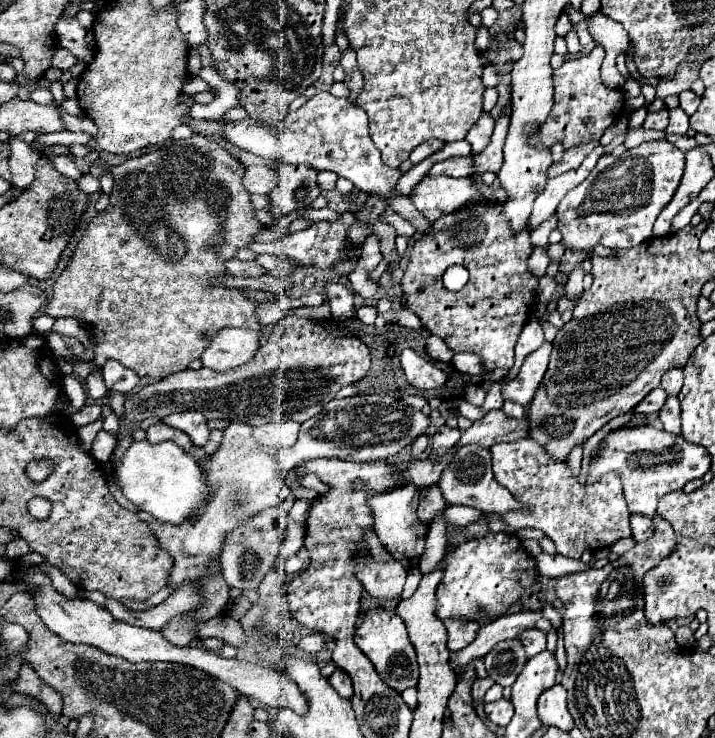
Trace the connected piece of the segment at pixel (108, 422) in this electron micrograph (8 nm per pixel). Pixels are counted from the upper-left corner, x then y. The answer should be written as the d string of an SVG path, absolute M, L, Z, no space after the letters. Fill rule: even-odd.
M103 406L101 410L103 410L103 412L101 412L103 430L107 430L107 432L111 432L111 434L117 434L117 430L119 430L119 418L117 418L117 414L113 412L111 406Z

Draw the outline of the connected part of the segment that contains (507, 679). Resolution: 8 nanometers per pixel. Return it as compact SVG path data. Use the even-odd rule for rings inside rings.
M503 640L491 650L491 654L487 654L483 658L483 662L485 662L489 678L493 678L497 684L501 684L505 688L505 686L513 686L515 678L519 676L521 668L525 666L527 658L523 654L521 642Z

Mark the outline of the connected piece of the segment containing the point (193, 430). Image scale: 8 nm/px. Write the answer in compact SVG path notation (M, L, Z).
M179 412L179 414L169 414L163 418L163 424L171 428L179 428L189 438L193 440L195 446L203 446L209 438L209 428L207 428L207 418L199 412Z

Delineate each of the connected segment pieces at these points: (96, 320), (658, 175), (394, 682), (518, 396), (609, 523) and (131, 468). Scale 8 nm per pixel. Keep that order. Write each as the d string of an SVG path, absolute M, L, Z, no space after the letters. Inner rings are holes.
M193 134L187 140L173 142L169 148L155 150L155 152L139 156L139 158L129 158L129 160L125 160L119 166L111 166L109 172L113 174L115 182L119 182L119 200L121 200L121 204L119 206L109 206L105 212L99 212L87 224L87 230L81 236L79 244L75 246L67 268L59 274L59 278L53 284L53 290L51 290L51 296L47 298L43 314L53 316L53 318L75 316L75 318L83 320L85 324L89 324L95 330L95 340L97 340L97 348L95 348L97 366L103 366L107 358L113 358L113 360L121 362L123 366L131 368L133 372L137 372L139 376L151 376L155 380L161 380L161 378L169 376L169 374L175 374L175 372L181 372L181 370L185 370L189 366L191 360L201 358L201 354L207 348L207 344L211 342L211 338L225 326L243 326L243 328L257 330L261 326L257 322L257 318L255 318L257 302L245 298L235 288L219 288L219 286L211 286L209 284L211 278L217 278L217 276L225 274L225 260L233 258L239 248L251 244L253 236L263 228L261 222L253 214L251 196L243 188L243 182L241 182L245 166L237 158L233 158L227 150L223 150L215 140L211 140L207 136Z
M667 140L643 142L627 150L621 158L605 154L595 170L575 186L557 206L557 230L563 234L561 244L569 252L591 252L601 244L607 248L633 248L647 242L653 222L673 198L685 166L685 154Z
M377 606L377 608L371 608L371 610L363 612L361 624L355 630L355 644L373 662L373 666L377 668L379 676L383 678L383 682L387 686L391 686L393 690L403 692L405 688L417 684L417 680L419 680L419 666L417 666L415 648L411 646L411 640L407 638L405 624L395 614L395 610Z
M545 342L541 348L537 348L529 356L525 356L523 368L519 370L516 378L509 382L502 380L504 400L512 400L521 406L527 406L533 400L533 394L535 394L535 390L547 370L551 350L553 350L553 346L549 342Z
M531 438L495 444L491 446L491 456L495 480L503 484L517 502L523 502L523 510L511 510L511 514L501 516L501 522L511 530L543 530L555 542L557 552L571 558L581 558L585 550L599 550L619 538L631 536L629 510L619 474L609 472L595 484L581 484L579 478L567 470L565 462L549 458L543 446Z
M147 440L133 442L113 470L123 494L139 510L145 510L161 522L181 524L193 516L199 516L209 494L201 466L191 454L185 454L175 442L169 440L161 444L149 444Z

